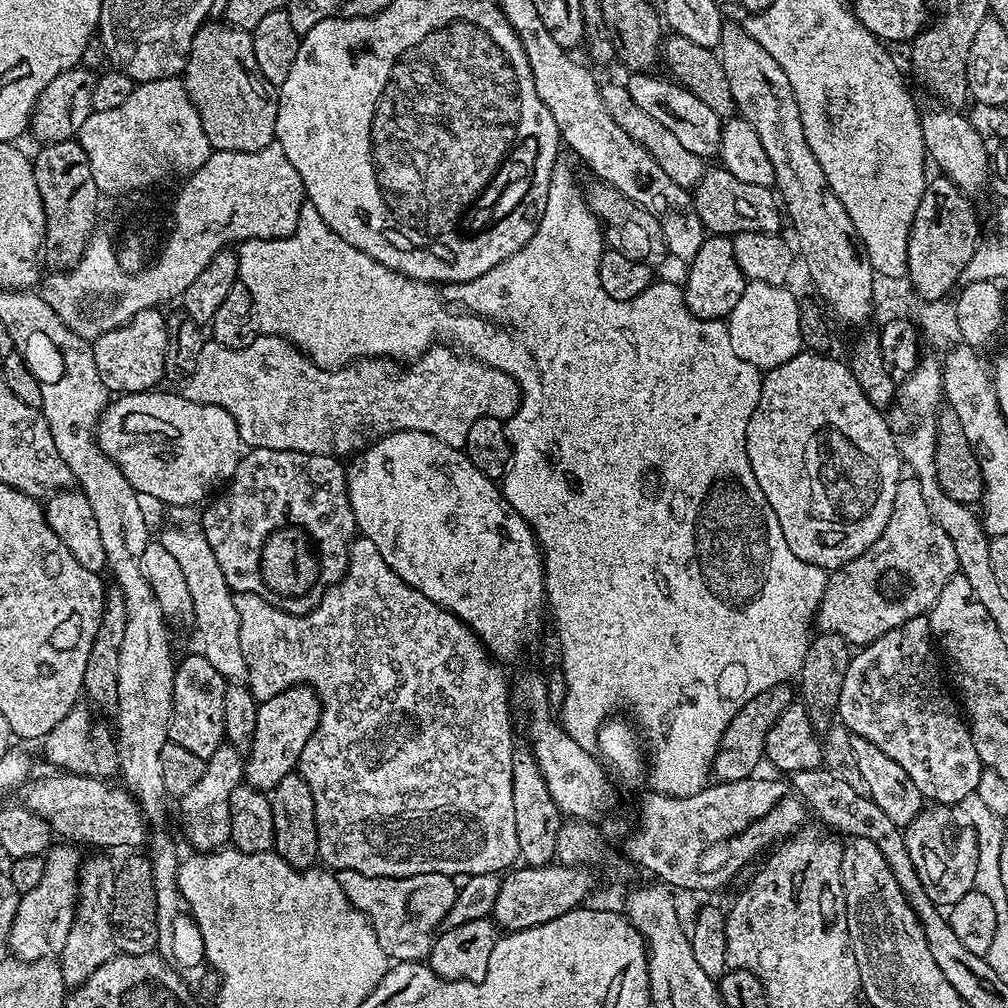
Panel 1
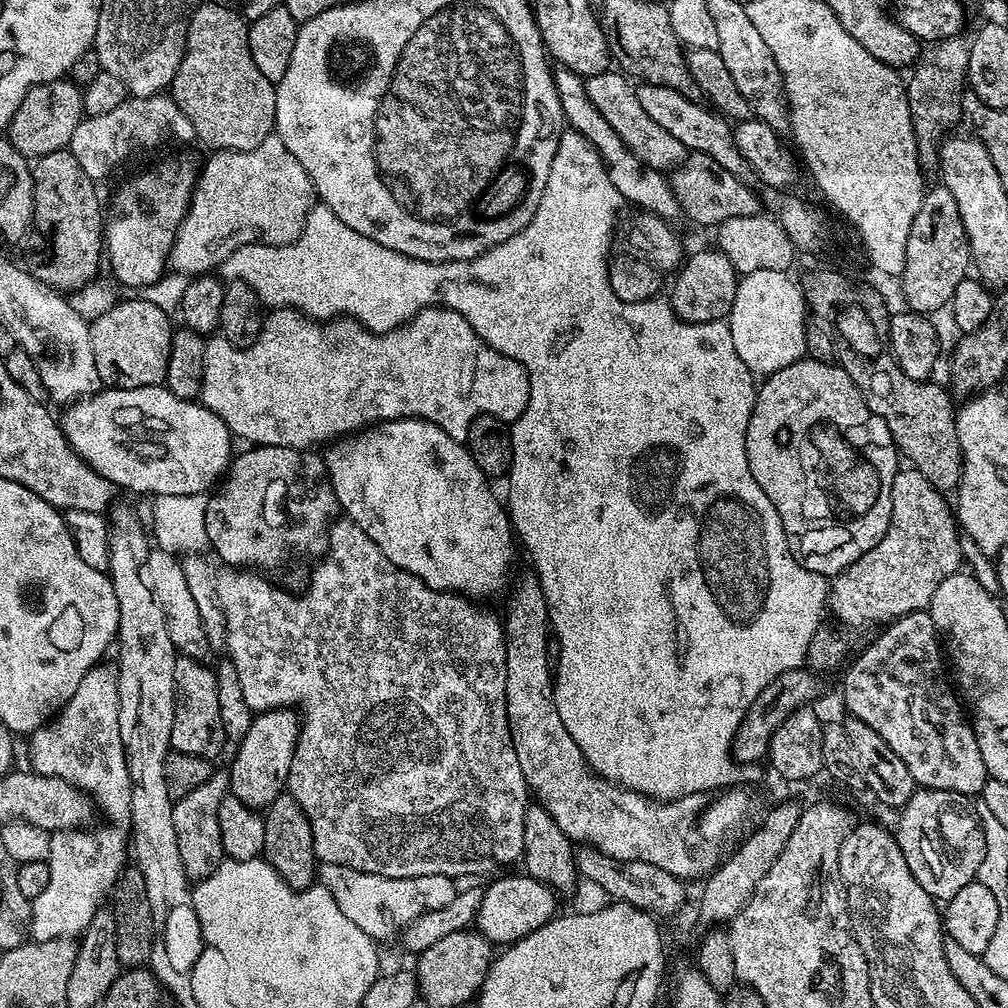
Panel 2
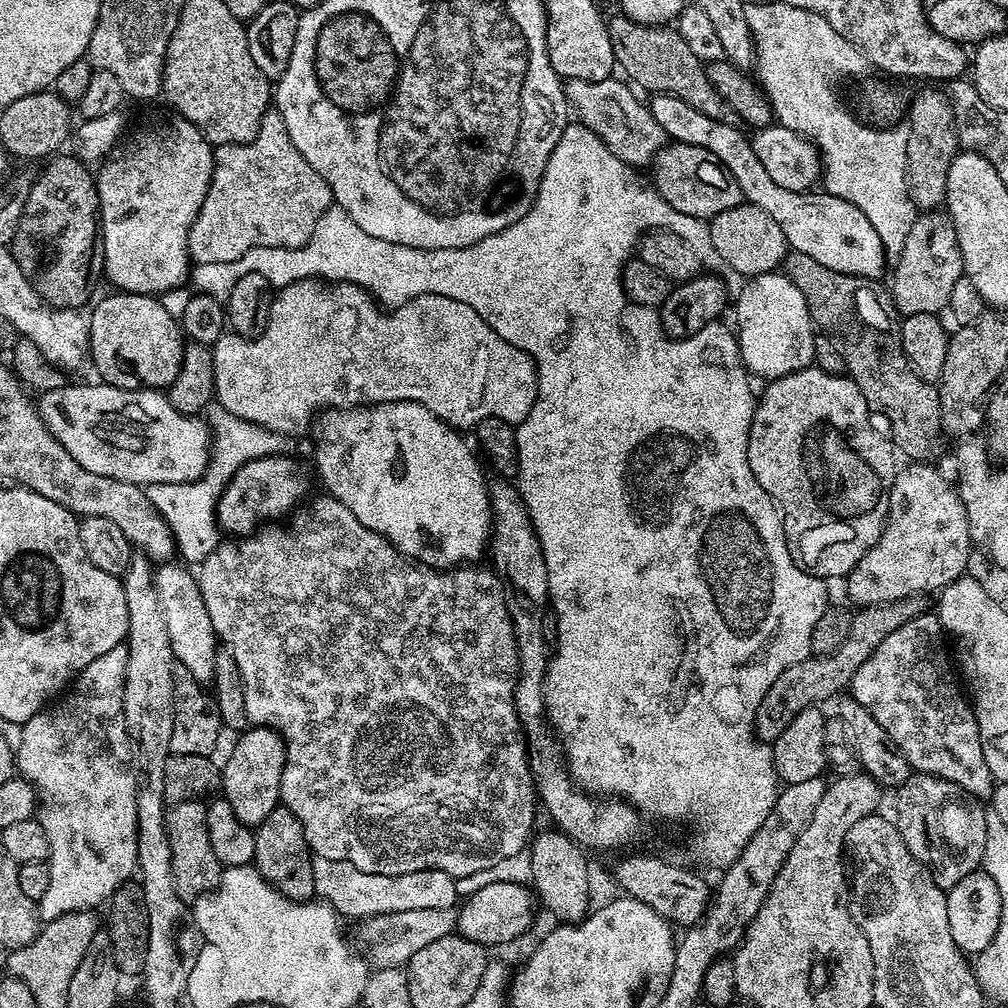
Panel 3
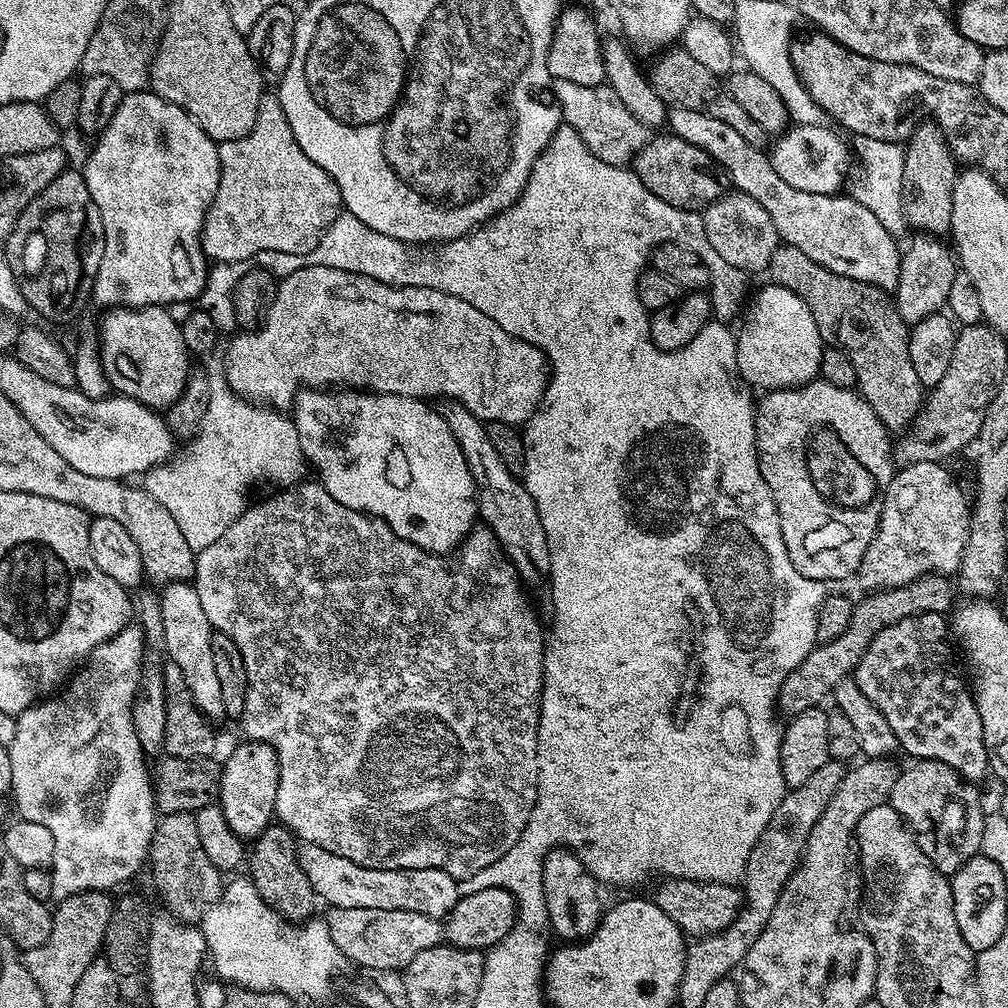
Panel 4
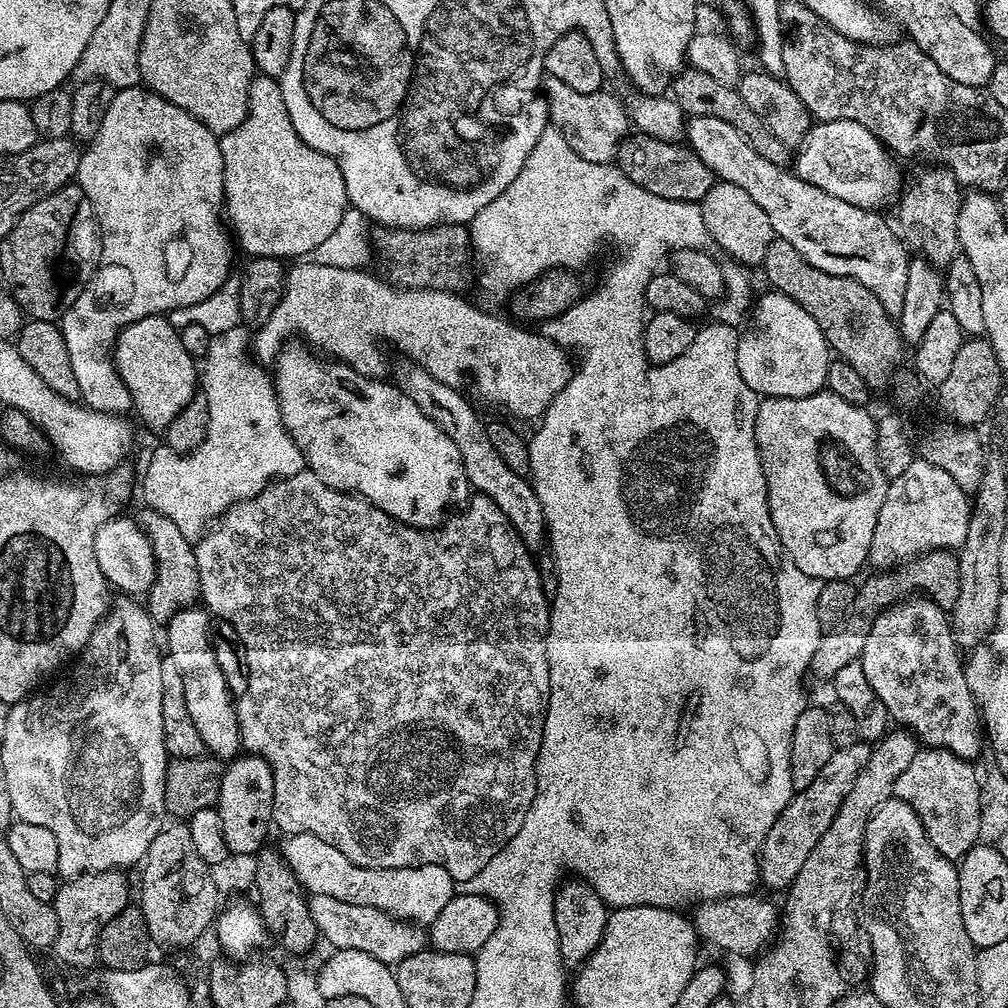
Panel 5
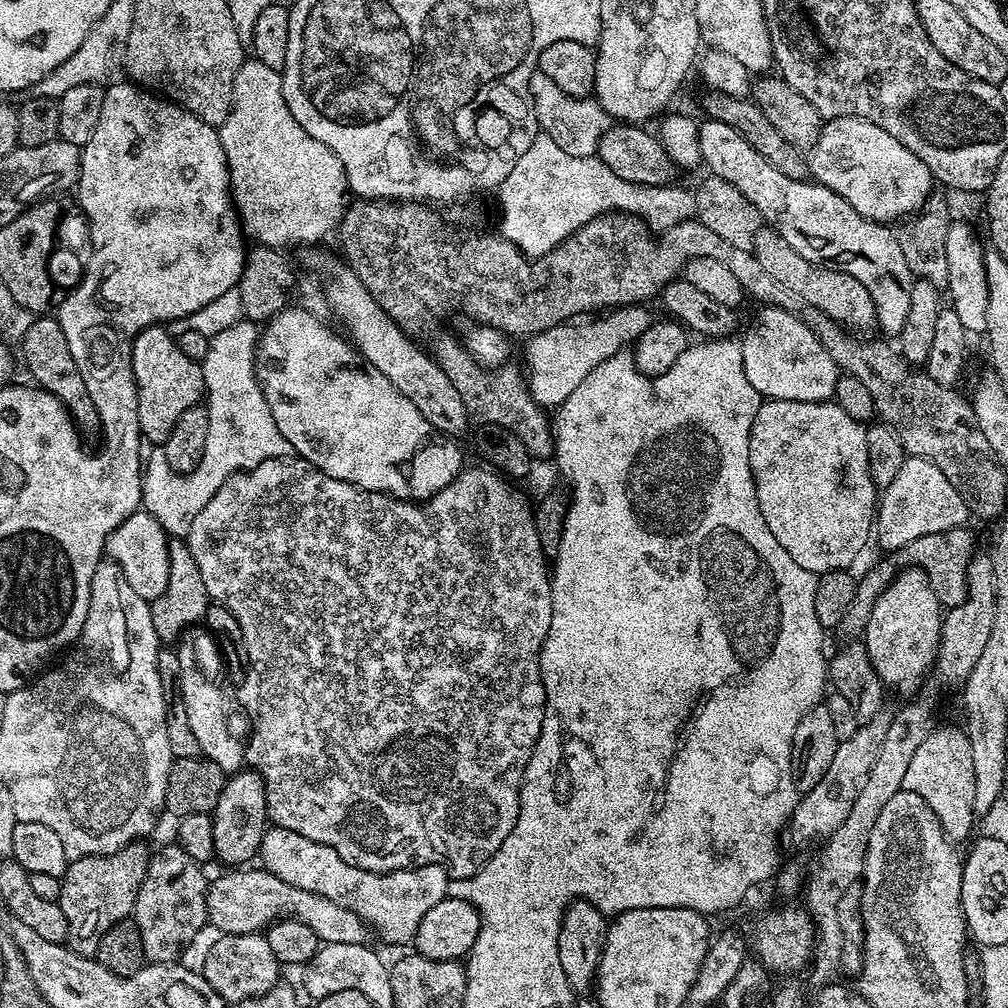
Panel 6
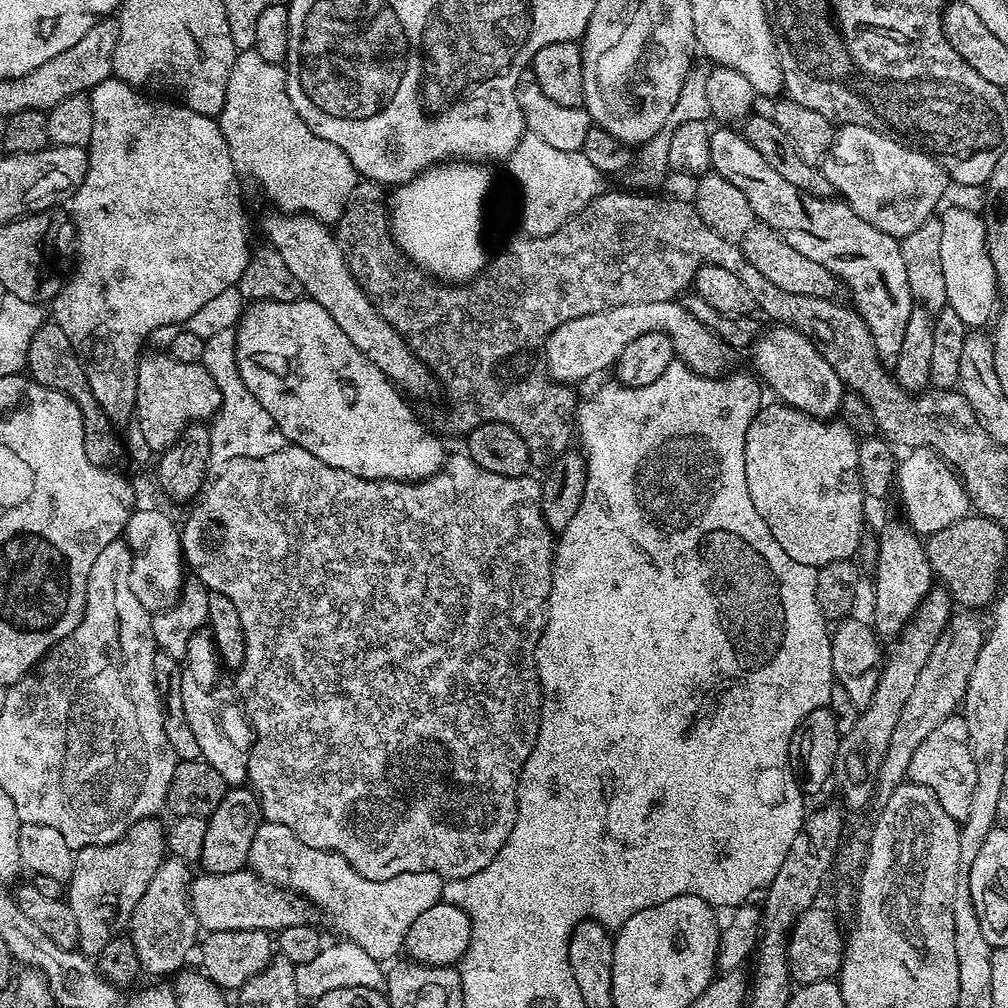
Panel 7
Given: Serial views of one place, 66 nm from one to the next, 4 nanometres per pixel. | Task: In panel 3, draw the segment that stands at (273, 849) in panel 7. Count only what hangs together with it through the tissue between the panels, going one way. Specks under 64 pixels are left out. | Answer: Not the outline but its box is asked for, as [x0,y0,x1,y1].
[313,856,457,917]

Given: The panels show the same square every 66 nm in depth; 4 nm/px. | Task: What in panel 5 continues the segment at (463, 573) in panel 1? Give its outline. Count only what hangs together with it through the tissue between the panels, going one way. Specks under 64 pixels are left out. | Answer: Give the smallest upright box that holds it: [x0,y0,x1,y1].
[274,347,470,530]

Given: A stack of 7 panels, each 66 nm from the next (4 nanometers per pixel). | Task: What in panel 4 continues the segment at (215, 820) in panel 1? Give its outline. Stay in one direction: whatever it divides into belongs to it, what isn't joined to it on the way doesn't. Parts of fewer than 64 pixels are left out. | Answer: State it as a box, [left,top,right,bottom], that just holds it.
[148,813,222,925]

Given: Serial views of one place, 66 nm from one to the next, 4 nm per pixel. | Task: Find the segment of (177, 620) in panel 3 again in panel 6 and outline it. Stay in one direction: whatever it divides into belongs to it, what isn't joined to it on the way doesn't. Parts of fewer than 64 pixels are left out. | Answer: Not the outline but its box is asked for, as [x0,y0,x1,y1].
[179,644,246,774]

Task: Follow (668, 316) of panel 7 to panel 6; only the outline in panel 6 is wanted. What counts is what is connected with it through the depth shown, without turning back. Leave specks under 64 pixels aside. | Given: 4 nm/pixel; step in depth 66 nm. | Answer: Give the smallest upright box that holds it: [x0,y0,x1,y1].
[524,306,653,408]

